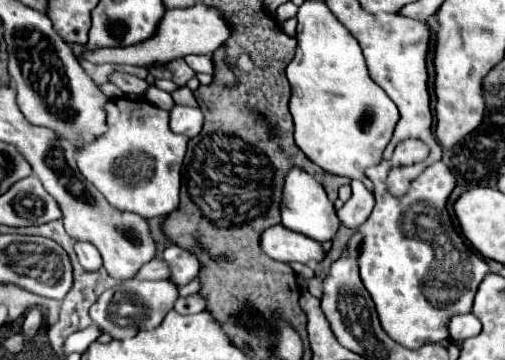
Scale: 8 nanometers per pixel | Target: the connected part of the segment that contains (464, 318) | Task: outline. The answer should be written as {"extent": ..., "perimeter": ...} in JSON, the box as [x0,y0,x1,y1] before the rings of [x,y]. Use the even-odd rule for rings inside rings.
{"extent":[449,313,481,343],"perimeter":[[[473,313],[455,315],[449,323],[449,337],[455,343],[461,343],[469,337],[475,337],[475,335],[479,335],[479,331],[481,331],[481,321]]]}

